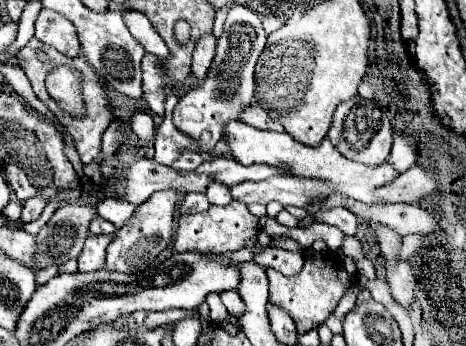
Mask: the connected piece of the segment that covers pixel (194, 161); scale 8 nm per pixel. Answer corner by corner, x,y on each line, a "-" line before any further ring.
184,149
184,151
180,153
180,157
172,163
172,167
174,167
174,169
192,171
192,169
196,169
200,163
202,163
202,157
200,157
198,151
194,151
194,149

